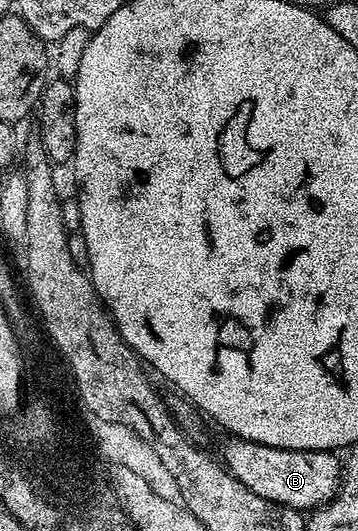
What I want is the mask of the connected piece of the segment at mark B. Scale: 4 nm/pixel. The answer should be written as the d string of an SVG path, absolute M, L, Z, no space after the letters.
M234 436L226 439L223 458L226 469L249 492L257 492L279 506L291 506L300 512L311 512L327 505L341 485L341 462L330 450L286 450L276 446L262 446Z

